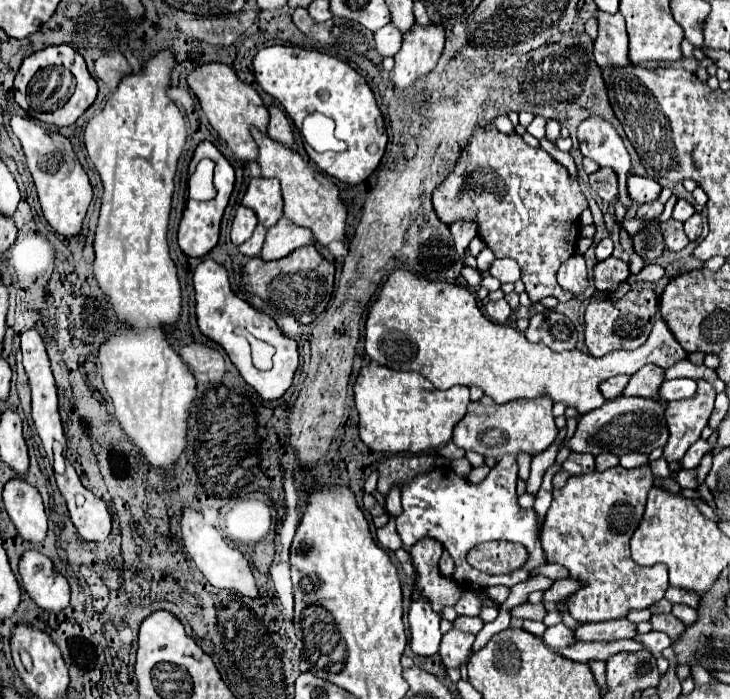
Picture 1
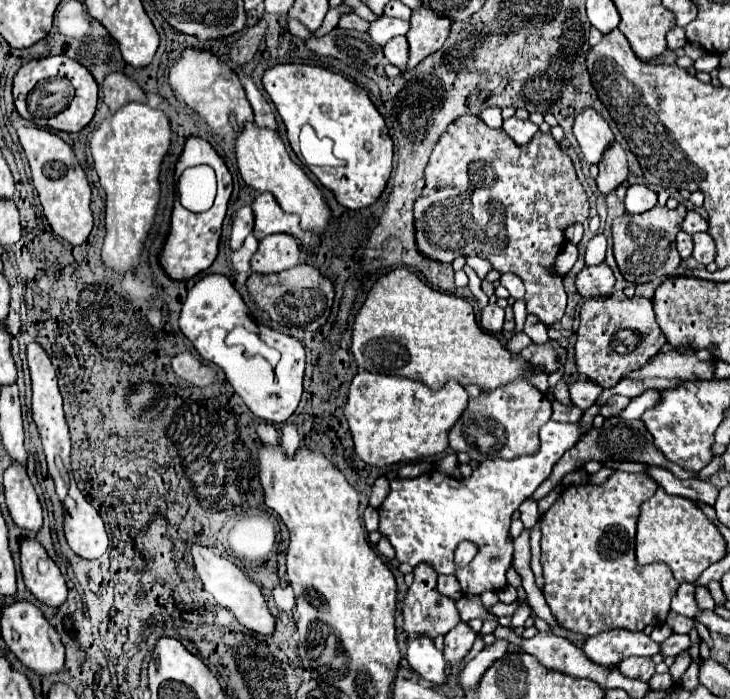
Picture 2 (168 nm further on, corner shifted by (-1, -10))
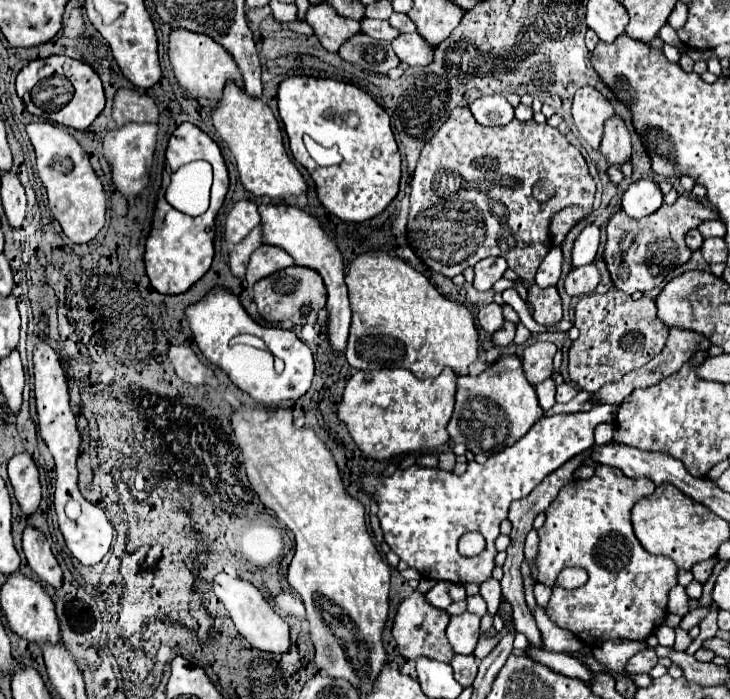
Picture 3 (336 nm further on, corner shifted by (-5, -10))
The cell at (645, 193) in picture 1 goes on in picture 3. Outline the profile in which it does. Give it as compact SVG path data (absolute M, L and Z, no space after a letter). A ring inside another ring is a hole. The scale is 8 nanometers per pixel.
M637 180L633 182L625 194L623 194L623 210L631 218L643 218L647 214L653 214L663 204L663 194L657 184L651 180Z

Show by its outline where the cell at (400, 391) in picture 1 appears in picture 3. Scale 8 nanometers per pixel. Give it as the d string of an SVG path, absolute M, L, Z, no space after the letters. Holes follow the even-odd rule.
M445 368L435 380L419 380L409 370L355 370L343 400L339 418L347 424L359 450L373 460L391 460L407 454L429 454L439 450L449 434L445 430L453 414L457 374Z

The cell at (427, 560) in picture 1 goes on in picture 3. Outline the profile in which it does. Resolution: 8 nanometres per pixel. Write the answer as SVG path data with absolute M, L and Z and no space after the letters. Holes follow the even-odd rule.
M415 590L409 598L405 598L397 610L395 616L395 624L393 624L393 638L399 644L399 652L407 658L407 660L415 660L419 656L431 656L439 662L449 662L453 656L453 650L449 648L447 636L445 636L445 628L449 624L449 614L447 610L441 608L433 608L427 600L425 594Z

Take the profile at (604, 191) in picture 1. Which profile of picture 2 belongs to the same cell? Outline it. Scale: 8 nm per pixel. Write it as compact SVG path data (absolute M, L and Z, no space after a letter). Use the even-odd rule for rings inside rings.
M613 142L609 148L605 148L599 166L599 176L597 176L597 186L601 194L613 192L619 184L627 180L627 158L625 150L621 148L619 142Z

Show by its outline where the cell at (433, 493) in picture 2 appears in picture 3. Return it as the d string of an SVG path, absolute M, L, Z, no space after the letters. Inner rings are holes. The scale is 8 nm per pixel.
M599 404L589 412L545 416L535 422L517 444L489 456L485 464L469 462L463 476L455 476L441 468L421 466L397 470L389 478L367 474L363 486L379 504L377 516L385 542L403 562L417 568L425 578L453 584L483 584L493 574L497 556L495 538L501 534L499 524L507 518L511 502L527 498L545 476L591 448L595 426L601 422L613 424L613 416L617 416L617 404ZM473 530L485 534L485 552L463 558L457 552L457 540Z

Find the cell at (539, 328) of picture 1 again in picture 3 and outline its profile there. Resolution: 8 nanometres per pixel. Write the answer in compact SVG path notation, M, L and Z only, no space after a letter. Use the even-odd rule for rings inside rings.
M535 342L523 352L523 370L531 384L539 384L553 374L553 356L557 346L553 342Z

